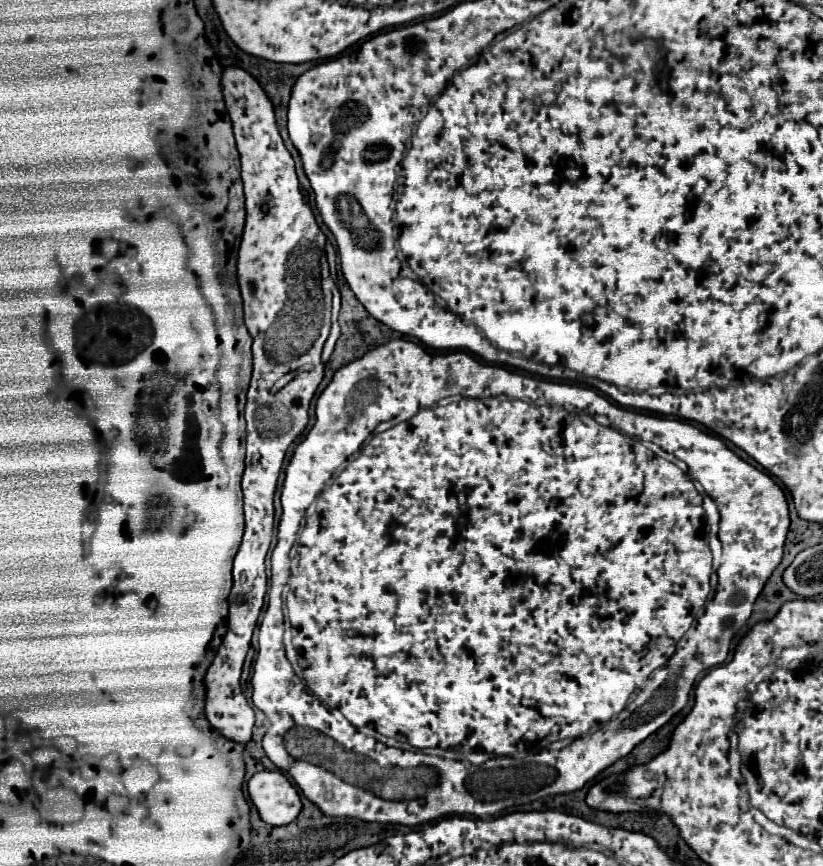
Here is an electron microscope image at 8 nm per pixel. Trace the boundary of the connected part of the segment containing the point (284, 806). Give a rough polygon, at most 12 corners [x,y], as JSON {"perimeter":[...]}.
{"perimeter":[[282,772],[254,774],[248,794],[260,818],[286,826],[302,810]]}

